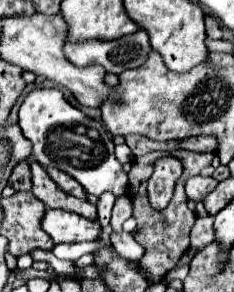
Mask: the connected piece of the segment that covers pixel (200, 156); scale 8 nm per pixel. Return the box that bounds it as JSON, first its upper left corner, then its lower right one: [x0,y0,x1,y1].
[170,149,214,175]

